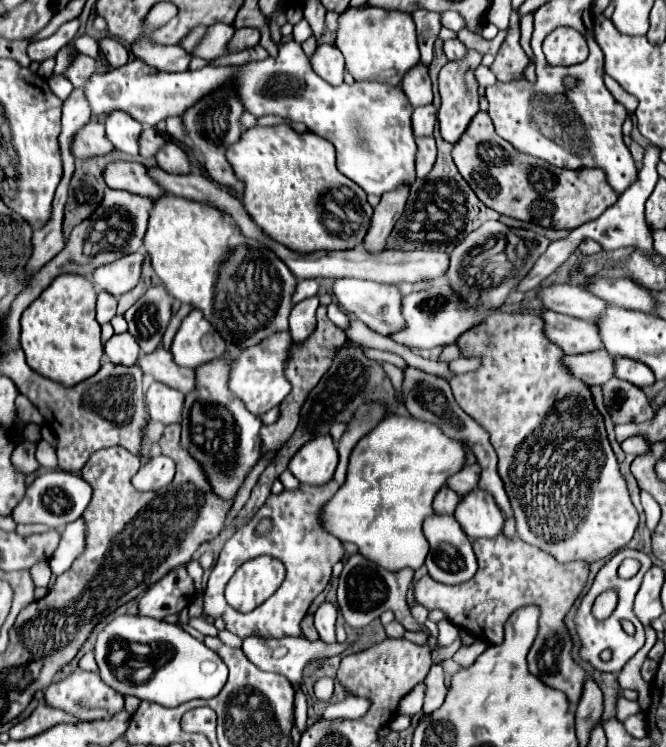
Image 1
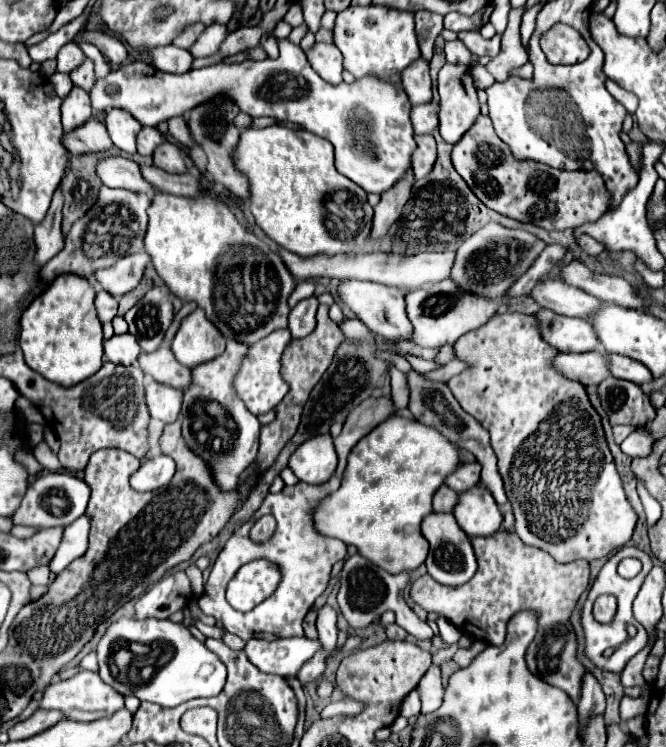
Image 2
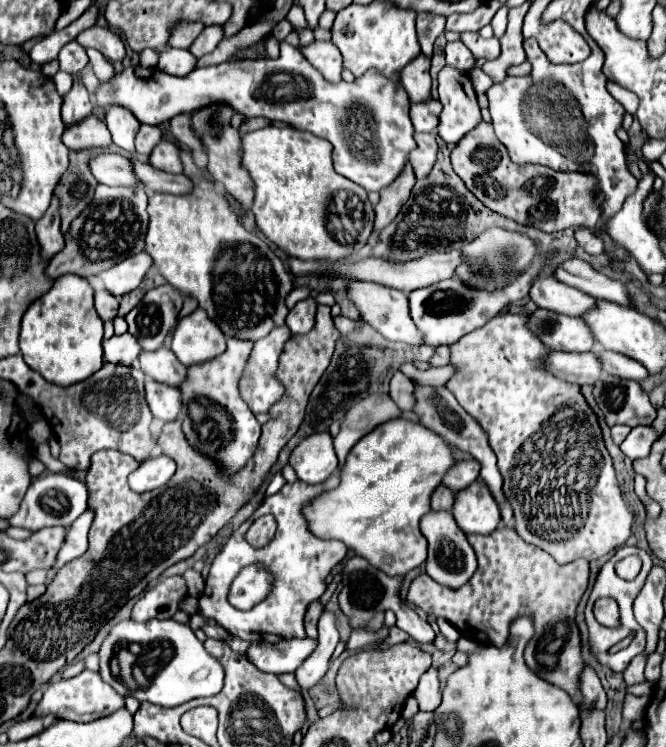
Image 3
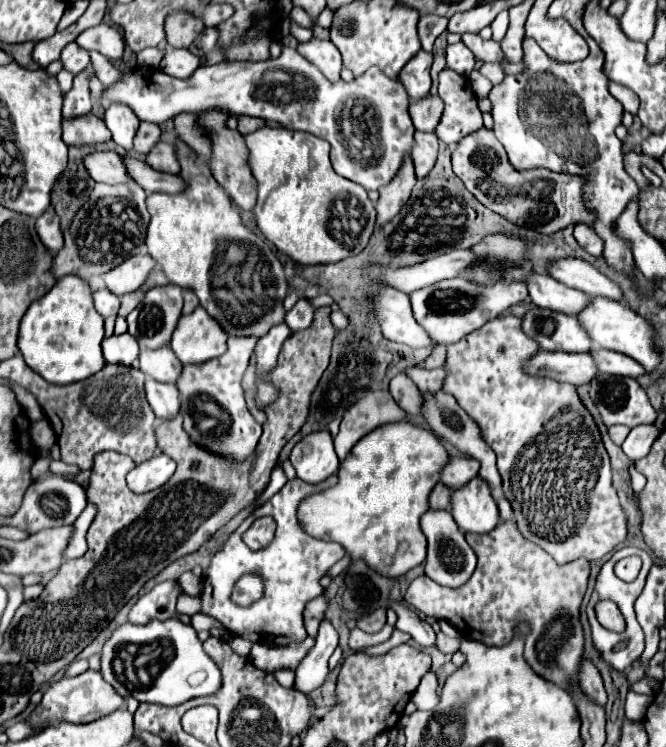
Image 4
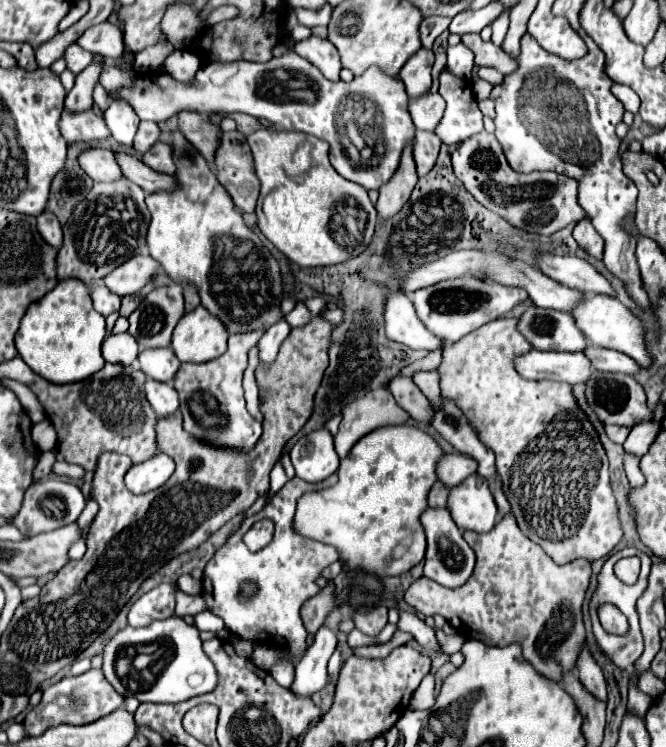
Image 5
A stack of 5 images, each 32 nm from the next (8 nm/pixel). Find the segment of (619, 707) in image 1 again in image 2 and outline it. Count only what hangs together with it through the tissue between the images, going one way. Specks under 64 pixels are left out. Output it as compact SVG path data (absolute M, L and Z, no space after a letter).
M624 696L620 702L620 720L622 724L634 716L640 716L646 712L646 702L642 698L628 698Z

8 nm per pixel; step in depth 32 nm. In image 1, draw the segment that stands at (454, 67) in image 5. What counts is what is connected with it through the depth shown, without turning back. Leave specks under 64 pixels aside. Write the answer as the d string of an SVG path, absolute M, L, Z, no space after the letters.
M458 38L444 42L444 54L448 56L448 60L458 60L460 56L464 56L464 52L466 52L466 46Z

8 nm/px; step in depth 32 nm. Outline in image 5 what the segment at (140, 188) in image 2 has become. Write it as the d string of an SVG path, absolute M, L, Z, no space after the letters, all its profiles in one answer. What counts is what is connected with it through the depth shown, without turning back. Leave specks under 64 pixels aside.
M86 150L80 154L78 162L94 182L122 180L120 164L116 162L116 154L110 150Z

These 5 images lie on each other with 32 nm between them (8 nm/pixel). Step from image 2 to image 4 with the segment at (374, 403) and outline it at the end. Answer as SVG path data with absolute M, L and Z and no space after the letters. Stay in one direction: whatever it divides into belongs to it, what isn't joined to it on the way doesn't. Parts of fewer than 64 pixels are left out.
M370 392L368 396L364 396L364 400L352 404L352 408L348 408L342 418L340 432L334 438L338 458L344 460L350 448L374 428L402 420L404 416L404 410L392 400L390 392Z

